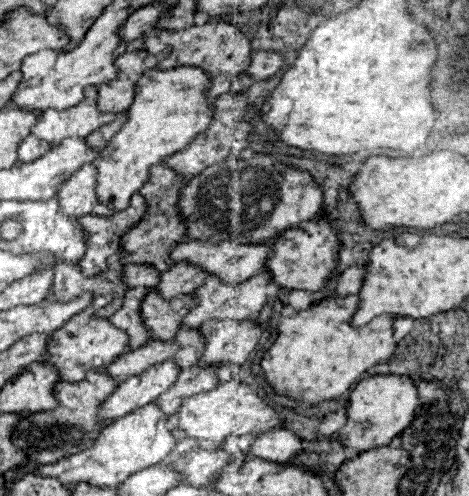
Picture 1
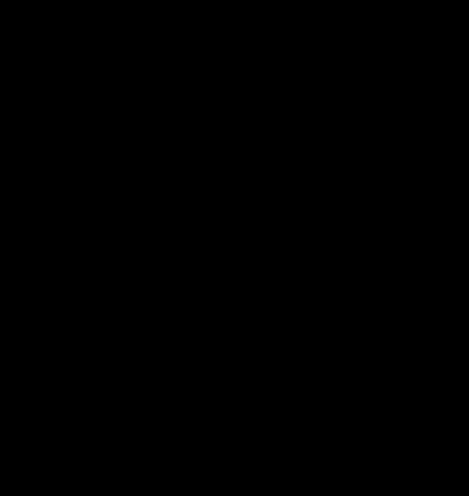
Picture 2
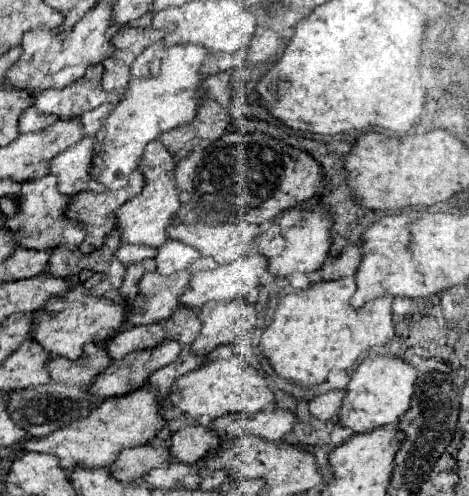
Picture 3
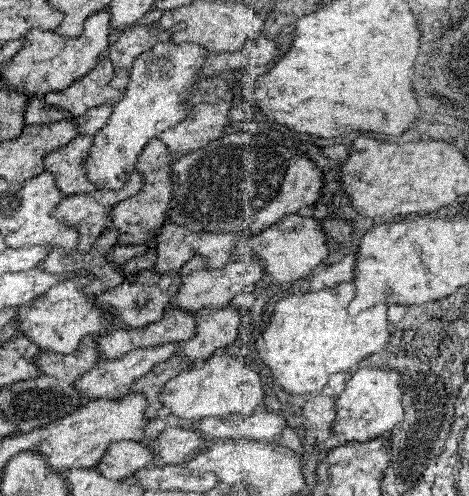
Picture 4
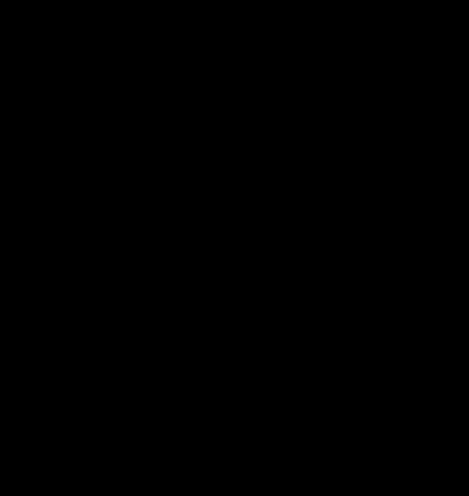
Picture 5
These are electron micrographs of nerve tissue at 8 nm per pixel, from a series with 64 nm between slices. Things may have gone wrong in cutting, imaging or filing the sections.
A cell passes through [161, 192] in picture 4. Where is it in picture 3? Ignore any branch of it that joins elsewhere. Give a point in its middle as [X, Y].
[142, 220]

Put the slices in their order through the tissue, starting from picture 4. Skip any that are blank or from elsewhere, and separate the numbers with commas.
4, 3, 1

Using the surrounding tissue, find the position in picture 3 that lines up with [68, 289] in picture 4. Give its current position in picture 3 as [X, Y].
[65, 295]

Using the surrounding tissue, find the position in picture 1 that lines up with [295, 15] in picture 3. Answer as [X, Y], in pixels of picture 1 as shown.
[288, 41]

